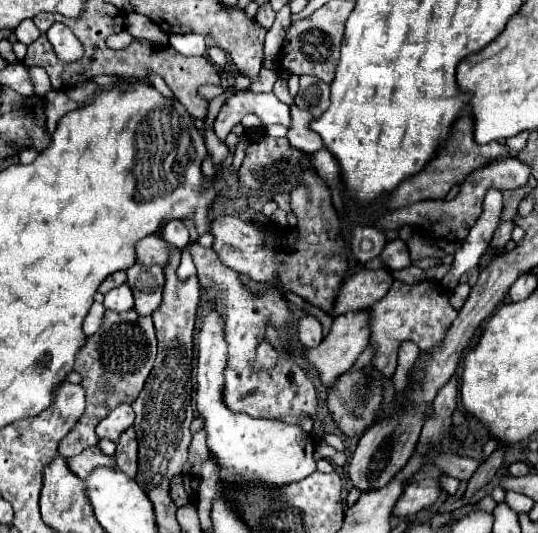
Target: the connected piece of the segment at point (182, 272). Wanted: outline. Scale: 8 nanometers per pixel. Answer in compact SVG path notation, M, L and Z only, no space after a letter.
M183 247L181 252L181 260L177 269L177 276L180 280L184 281L189 278L189 276L196 275L197 271L188 247Z

